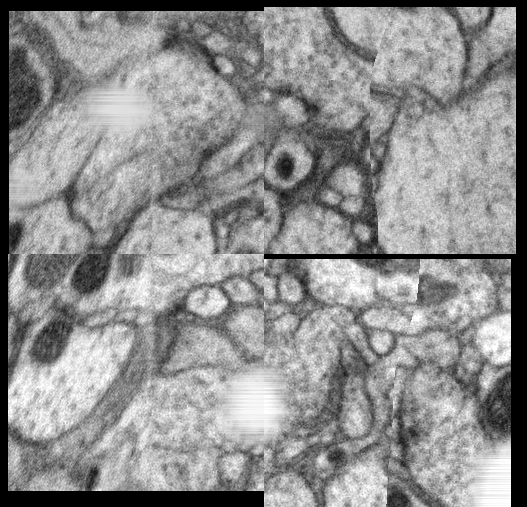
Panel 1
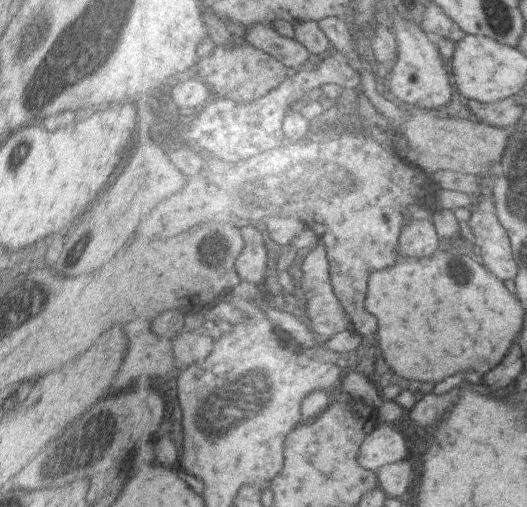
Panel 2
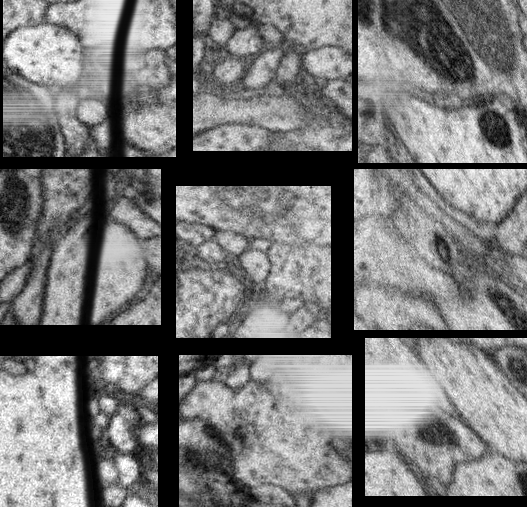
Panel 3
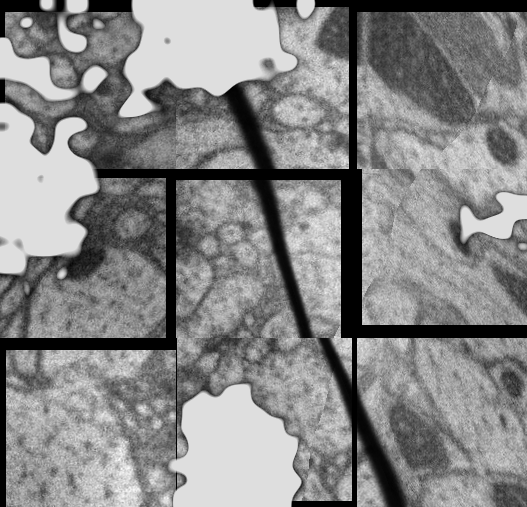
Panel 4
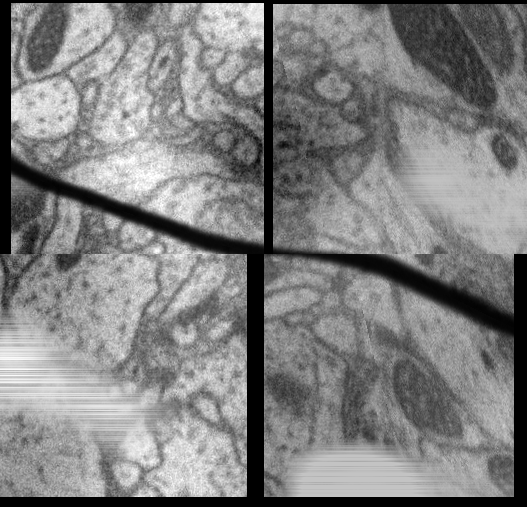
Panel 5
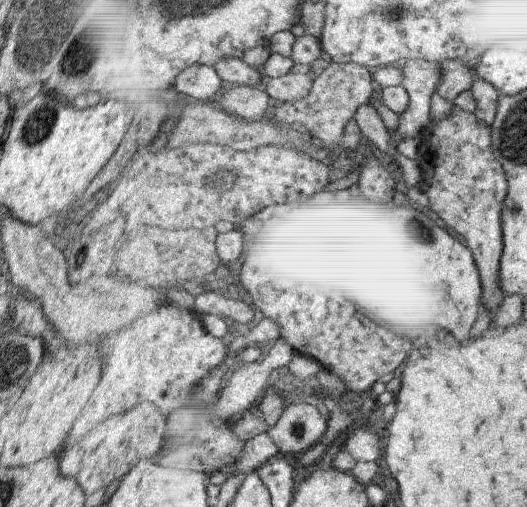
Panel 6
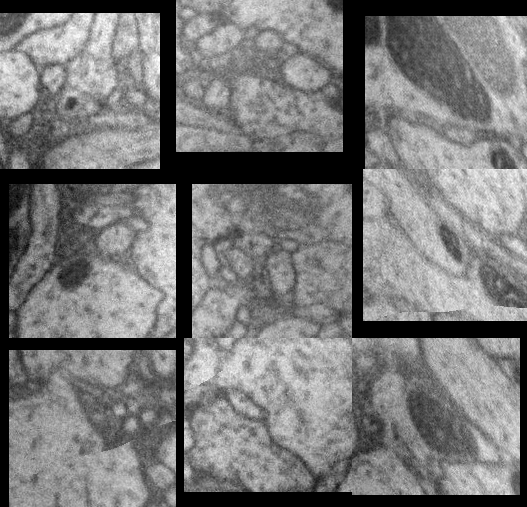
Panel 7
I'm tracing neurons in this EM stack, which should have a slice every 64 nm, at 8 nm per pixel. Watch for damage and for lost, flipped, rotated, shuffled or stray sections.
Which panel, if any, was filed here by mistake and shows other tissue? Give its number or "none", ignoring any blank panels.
none

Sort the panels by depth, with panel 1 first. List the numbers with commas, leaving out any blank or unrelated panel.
1, 6, 3, 4, 7, 5, 2

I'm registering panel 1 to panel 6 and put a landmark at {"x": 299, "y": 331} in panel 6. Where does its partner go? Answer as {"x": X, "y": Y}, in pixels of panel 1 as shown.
{"x": 288, "y": 68}

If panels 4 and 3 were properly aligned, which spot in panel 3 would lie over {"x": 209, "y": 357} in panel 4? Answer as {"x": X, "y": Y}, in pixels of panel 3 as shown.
{"x": 183, "y": 377}

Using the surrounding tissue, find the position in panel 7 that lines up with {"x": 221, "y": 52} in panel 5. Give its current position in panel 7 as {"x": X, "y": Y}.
{"x": 186, "y": 8}

